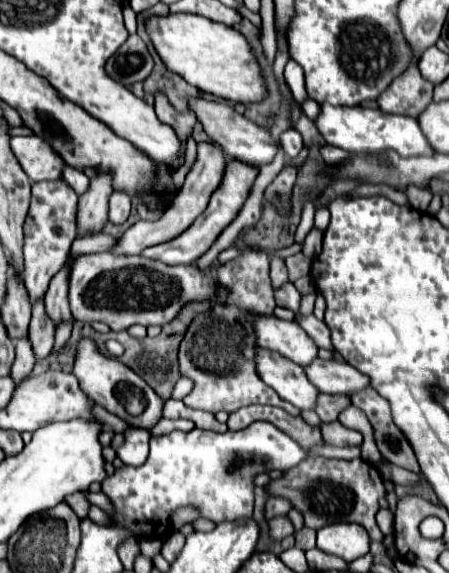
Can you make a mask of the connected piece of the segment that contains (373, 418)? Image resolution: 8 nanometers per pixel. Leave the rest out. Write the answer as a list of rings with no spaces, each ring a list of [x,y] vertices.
[[[369,387],[369,391],[361,391],[361,395],[355,395],[351,403],[359,407],[367,415],[369,423],[373,425],[375,443],[379,447],[381,457],[393,465],[399,465],[413,473],[421,473],[413,447],[409,447],[407,437],[393,423],[389,401],[383,399],[373,387]]]

